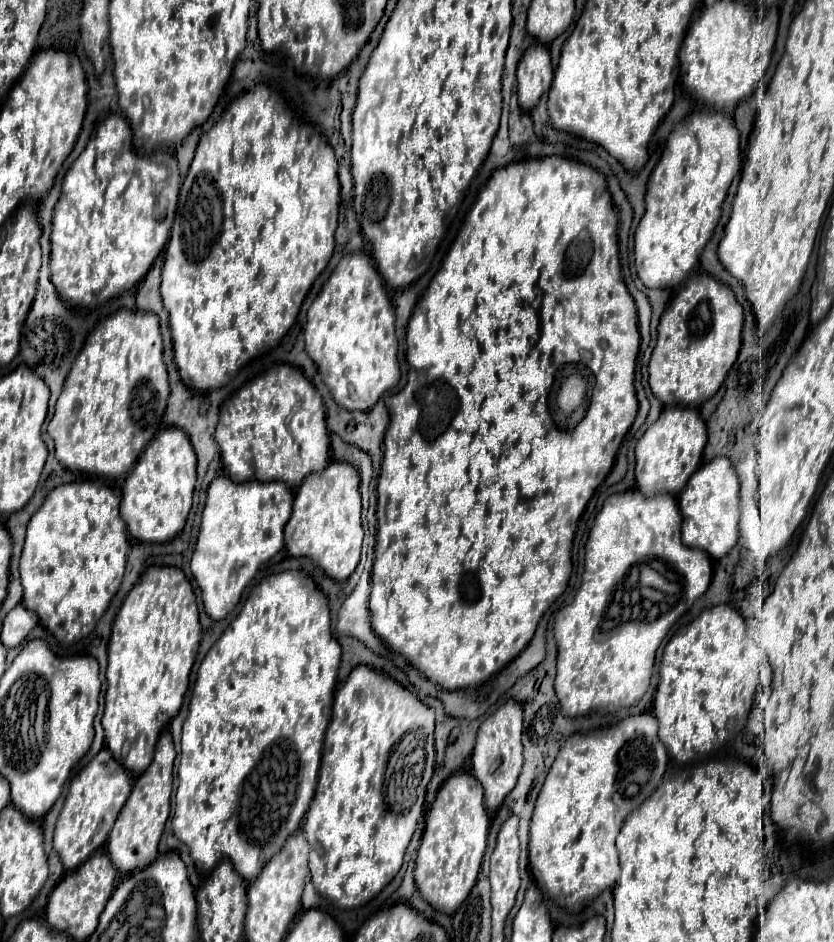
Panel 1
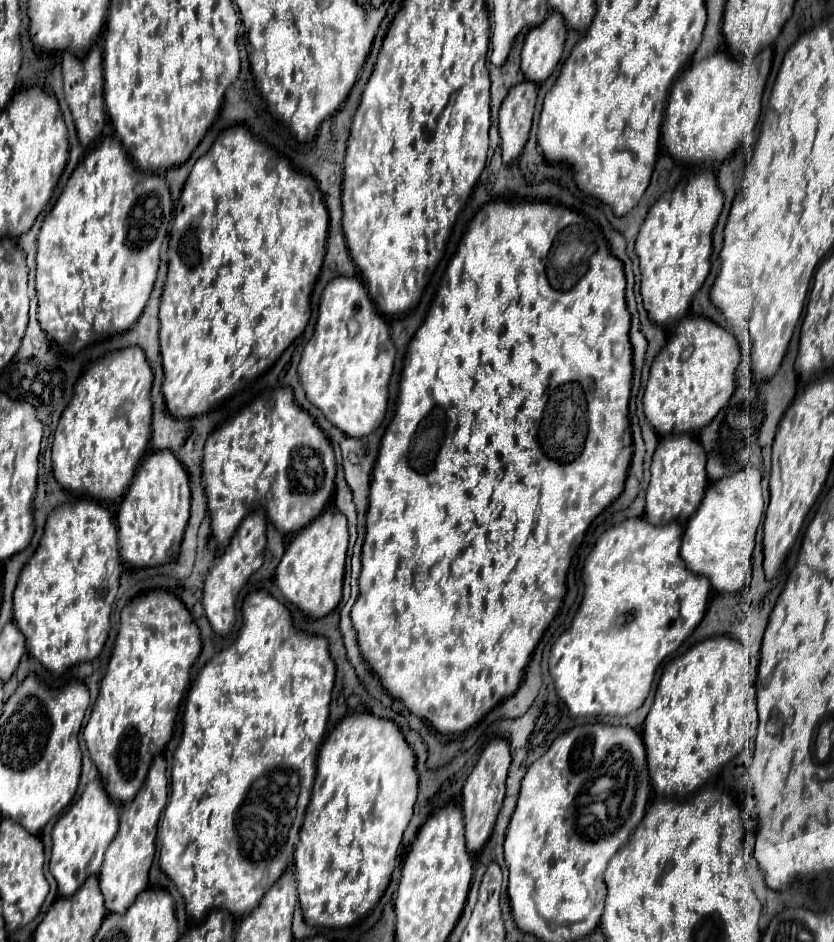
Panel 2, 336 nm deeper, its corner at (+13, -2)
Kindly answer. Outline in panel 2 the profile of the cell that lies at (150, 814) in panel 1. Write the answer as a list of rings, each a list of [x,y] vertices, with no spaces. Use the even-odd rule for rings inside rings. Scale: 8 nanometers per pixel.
[[[161,754],[153,758],[151,770],[145,778],[143,788],[137,792],[137,796],[123,806],[119,830],[109,844],[105,852],[105,860],[99,872],[99,884],[101,892],[105,896],[105,908],[109,912],[123,914],[137,898],[139,892],[147,888],[147,876],[149,868],[153,864],[155,856],[155,836],[157,836],[157,822],[167,804],[167,776],[165,776],[165,760]]]

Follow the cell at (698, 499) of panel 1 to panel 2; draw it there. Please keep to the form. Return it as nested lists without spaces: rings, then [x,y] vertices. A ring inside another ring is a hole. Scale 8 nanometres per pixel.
[[[753,466],[709,484],[699,508],[689,518],[683,534],[681,558],[685,560],[685,566],[689,566],[689,570],[693,570],[695,574],[705,574],[705,578],[711,580],[717,592],[739,592],[747,584],[747,572],[751,570],[751,552],[755,546],[755,532],[761,522],[761,516],[763,516],[761,474]]]

